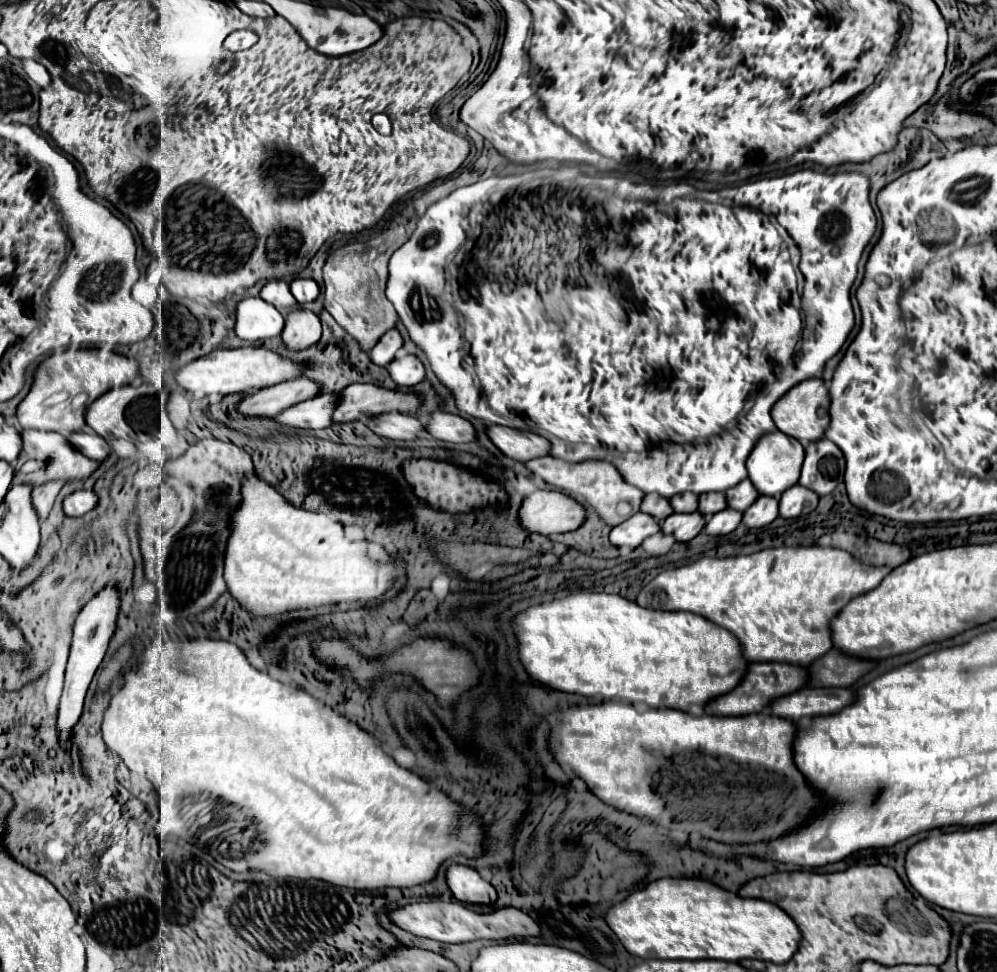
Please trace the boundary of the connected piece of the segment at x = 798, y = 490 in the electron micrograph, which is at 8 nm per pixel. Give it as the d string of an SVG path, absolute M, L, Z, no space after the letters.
M800 484L788 488L780 498L780 516L782 518L798 518L800 514L812 512L818 506L818 494Z

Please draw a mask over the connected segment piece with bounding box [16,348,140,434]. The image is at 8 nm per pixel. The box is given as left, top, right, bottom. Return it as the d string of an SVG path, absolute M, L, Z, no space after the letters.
M70 348L56 352L38 364L30 392L16 408L16 418L20 420L22 428L52 430L60 434L80 432L82 426L86 424L84 422L86 406L72 408L72 398L76 394L84 392L88 396L88 402L94 402L98 396L102 396L112 388L132 384L138 376L140 376L138 362L134 358L126 358L108 348L92 348L92 350Z

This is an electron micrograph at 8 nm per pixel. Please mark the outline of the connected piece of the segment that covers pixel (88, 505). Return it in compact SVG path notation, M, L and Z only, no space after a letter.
M78 490L64 498L62 508L64 508L66 516L84 516L86 512L90 512L96 506L96 502L98 502L98 498L92 490Z

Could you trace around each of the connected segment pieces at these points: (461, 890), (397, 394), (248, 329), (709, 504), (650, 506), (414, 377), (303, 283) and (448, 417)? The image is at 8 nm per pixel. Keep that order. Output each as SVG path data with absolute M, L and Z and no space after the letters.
M450 866L448 868L448 886L452 894L466 904L492 904L496 902L496 890L490 882L482 880L474 868L468 866Z
M350 384L340 392L334 412L334 422L352 422L374 418L384 412L414 414L422 406L422 396L416 392L388 390L376 384Z
M260 296L244 298L236 312L236 334L242 340L264 340L274 338L284 330L284 316L274 310L272 304L264 302Z
M710 492L710 494L702 494L700 496L700 506L698 506L698 512L704 514L704 516L712 516L720 510L726 510L726 494L718 494L718 492Z
M646 494L642 500L642 512L658 518L658 520L666 520L670 514L674 514L670 502L666 498L662 498L660 494Z
M412 354L396 358L392 364L388 364L388 372L398 386L406 388L412 388L424 380L424 364Z
M296 278L296 280L292 280L290 290L292 290L294 298L298 300L298 304L314 302L318 298L318 294L320 294L320 286L312 278Z
M434 412L432 420L426 424L426 430L444 442L474 442L476 440L476 428L472 422L458 414L448 412Z

